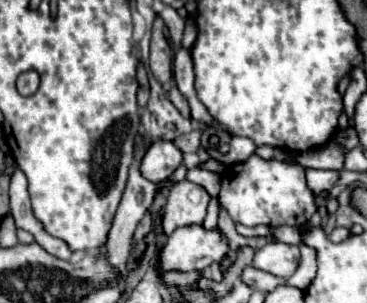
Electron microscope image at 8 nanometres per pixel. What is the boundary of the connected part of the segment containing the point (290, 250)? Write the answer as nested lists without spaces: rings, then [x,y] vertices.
[[[268,241],[266,245],[256,249],[252,267],[288,279],[296,271],[298,261],[300,261],[300,251],[296,245],[288,245],[288,243],[280,243],[280,241]]]

